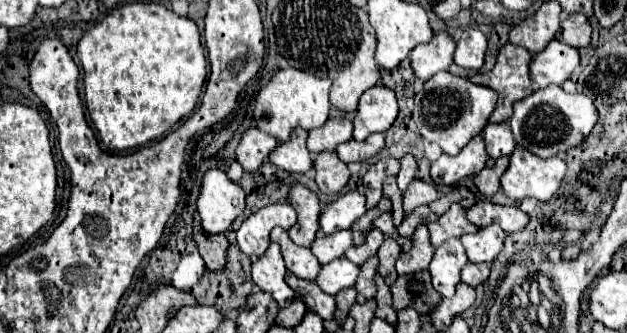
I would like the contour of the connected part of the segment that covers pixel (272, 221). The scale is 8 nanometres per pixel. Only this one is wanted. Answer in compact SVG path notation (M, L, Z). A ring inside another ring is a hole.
M268 204L242 222L240 230L236 232L238 246L250 258L262 256L270 244L272 228L282 226L288 230L294 224L296 210L290 204Z

